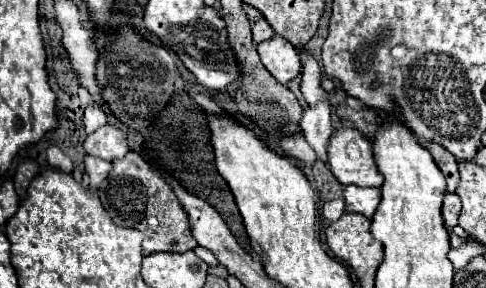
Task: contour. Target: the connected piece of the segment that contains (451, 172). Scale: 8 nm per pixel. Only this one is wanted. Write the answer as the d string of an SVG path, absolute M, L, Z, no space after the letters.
M421 142L421 144L431 152L435 164L445 174L445 178L447 178L447 192L453 192L457 188L457 182L459 182L457 160L453 158L453 154L449 154L445 148L441 148L441 146L433 144L433 142Z

